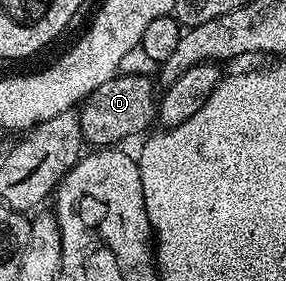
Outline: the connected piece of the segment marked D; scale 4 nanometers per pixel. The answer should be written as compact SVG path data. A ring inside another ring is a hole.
M117 74L104 81L100 89L90 94L78 111L83 140L94 149L110 149L122 145L129 135L151 130L150 122L159 118L159 96L154 95L154 79L149 75ZM150 127L150 128L149 128ZM91 143L91 144L90 144Z

